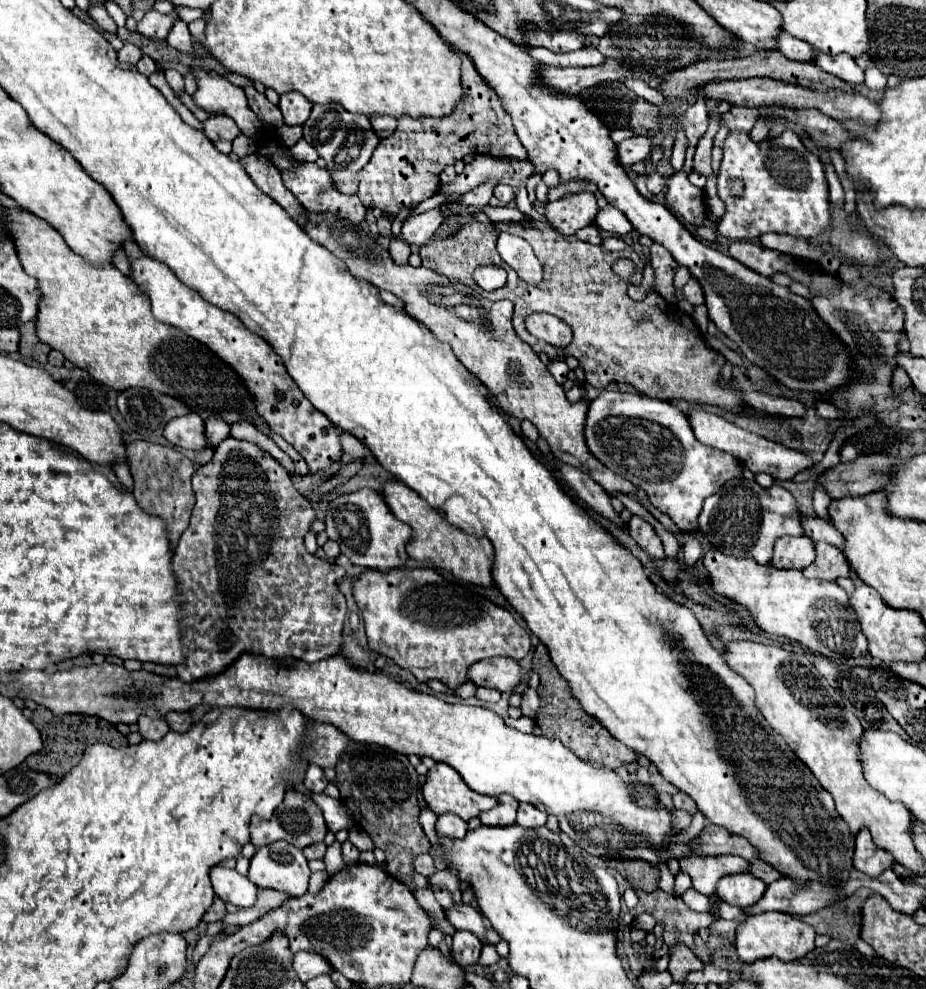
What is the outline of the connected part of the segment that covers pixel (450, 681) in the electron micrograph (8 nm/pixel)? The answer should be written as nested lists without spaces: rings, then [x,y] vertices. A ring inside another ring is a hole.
[[[429,567],[389,573],[365,571],[355,579],[353,593],[365,621],[365,633],[369,631],[369,649],[409,669],[417,681],[437,679],[457,689],[467,681],[467,669],[473,663],[495,655],[523,659],[531,649],[527,631],[507,609],[463,583],[447,581]]]

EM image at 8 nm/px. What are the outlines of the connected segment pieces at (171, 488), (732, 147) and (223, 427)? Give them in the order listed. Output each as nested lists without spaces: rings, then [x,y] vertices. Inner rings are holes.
[[[131,441],[125,445],[127,451],[127,463],[133,475],[133,495],[137,503],[153,515],[159,515],[163,521],[167,521],[169,539],[175,547],[181,533],[189,525],[191,511],[195,505],[195,495],[191,489],[191,475],[195,473],[195,465],[177,449],[147,443],[147,441]]]
[[[731,131],[723,141],[717,193],[727,211],[719,221],[719,235],[727,239],[755,239],[765,233],[785,233],[809,239],[829,227],[829,189],[821,161],[803,145],[795,131],[783,131],[775,139],[755,143],[749,133]],[[741,179],[745,193],[731,197],[729,181]]]
[[[207,419],[205,437],[207,437],[207,445],[215,449],[223,439],[229,437],[229,425],[223,423],[223,419]]]

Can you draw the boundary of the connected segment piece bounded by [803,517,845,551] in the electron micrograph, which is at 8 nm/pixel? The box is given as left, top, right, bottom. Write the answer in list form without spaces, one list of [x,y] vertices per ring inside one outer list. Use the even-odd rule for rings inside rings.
[[[805,517],[805,535],[807,537],[813,537],[813,539],[819,539],[819,541],[825,541],[829,545],[835,545],[839,551],[843,551],[843,545],[845,545],[845,537],[827,521],[815,517],[815,519],[809,519]]]

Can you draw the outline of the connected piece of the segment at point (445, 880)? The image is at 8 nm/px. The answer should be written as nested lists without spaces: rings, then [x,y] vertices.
[[[445,869],[437,875],[433,875],[429,879],[429,885],[435,887],[435,885],[443,885],[443,887],[449,887],[449,891],[453,891],[453,900],[456,904],[462,903],[462,892],[459,888],[459,877],[455,875],[453,869]]]

